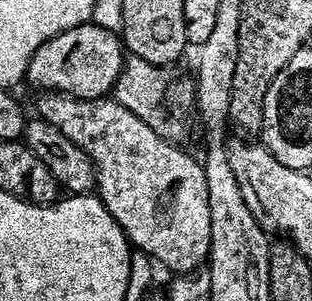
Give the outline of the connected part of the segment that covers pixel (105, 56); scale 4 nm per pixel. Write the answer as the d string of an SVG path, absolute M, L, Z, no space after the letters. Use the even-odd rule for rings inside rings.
M88 22L73 26L37 46L27 63L25 80L43 92L60 92L82 100L102 100L117 82L124 59L125 45L120 33Z

